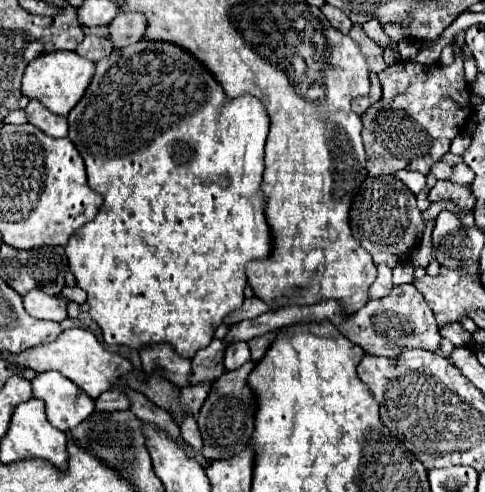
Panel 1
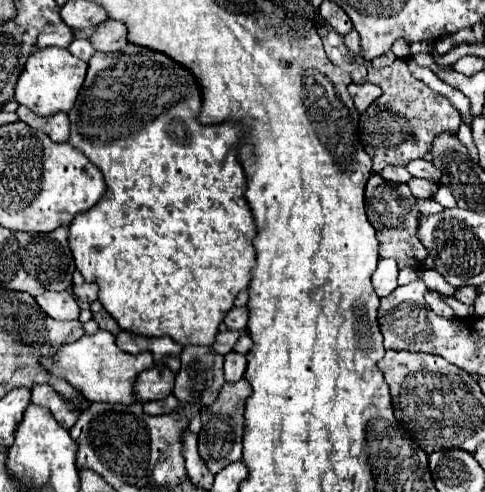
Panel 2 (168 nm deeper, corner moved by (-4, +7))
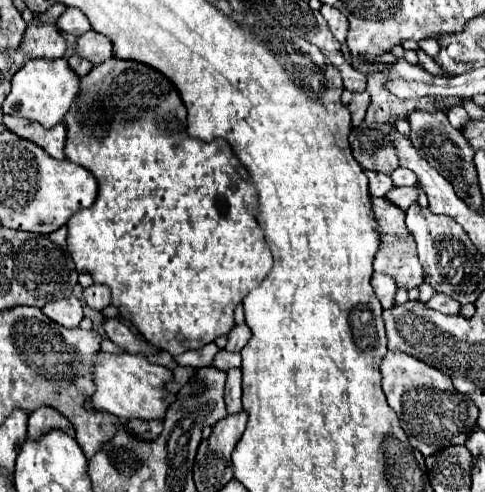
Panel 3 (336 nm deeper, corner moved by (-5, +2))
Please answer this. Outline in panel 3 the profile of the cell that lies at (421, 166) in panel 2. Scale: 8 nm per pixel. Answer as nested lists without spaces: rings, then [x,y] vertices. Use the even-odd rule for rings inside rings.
[[[403,167],[395,169],[395,171],[391,173],[391,179],[393,179],[393,185],[395,185],[395,187],[411,187],[411,185],[417,183],[415,173],[411,173],[409,169],[403,169]]]

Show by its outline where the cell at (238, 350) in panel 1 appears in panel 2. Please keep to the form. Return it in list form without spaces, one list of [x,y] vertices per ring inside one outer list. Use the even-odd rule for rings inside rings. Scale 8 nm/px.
[[[228,352],[224,358],[226,358],[224,360],[226,380],[228,382],[240,380],[244,376],[244,370],[246,370],[246,356],[244,354],[238,354],[238,352]]]

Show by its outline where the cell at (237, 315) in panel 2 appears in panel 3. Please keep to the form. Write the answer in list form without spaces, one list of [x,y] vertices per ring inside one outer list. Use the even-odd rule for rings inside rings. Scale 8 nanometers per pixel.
[[[235,325],[229,333],[229,341],[227,341],[225,349],[231,353],[241,351],[249,339],[251,339],[251,329],[247,325]]]

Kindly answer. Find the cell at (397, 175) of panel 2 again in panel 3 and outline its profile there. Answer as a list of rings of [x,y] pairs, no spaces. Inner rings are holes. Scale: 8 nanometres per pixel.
[[[365,171],[365,175],[369,177],[369,193],[371,193],[371,197],[385,197],[385,193],[393,187],[391,177],[385,175],[385,173]]]

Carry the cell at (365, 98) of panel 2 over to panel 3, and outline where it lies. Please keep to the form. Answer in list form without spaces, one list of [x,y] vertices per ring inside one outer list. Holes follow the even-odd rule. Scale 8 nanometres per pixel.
[[[343,91],[341,95],[341,103],[351,111],[351,119],[353,119],[353,127],[357,127],[367,111],[369,105],[369,95],[363,93],[351,93],[351,91]]]

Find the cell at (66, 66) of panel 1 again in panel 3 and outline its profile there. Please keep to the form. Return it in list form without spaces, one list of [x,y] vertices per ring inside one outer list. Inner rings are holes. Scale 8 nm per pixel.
[[[31,59],[21,71],[15,73],[11,81],[11,93],[3,103],[3,113],[15,117],[27,117],[51,129],[53,125],[63,121],[67,109],[71,107],[71,101],[75,99],[75,93],[79,93],[79,77],[71,73],[71,67],[67,65],[65,59],[55,61]]]

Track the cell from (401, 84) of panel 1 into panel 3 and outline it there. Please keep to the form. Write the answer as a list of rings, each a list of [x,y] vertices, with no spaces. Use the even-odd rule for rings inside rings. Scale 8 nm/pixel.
[[[373,73],[369,75],[367,81],[367,93],[371,95],[371,105],[367,109],[367,115],[363,119],[363,123],[359,127],[355,127],[349,135],[349,145],[353,151],[353,157],[357,159],[357,163],[363,169],[371,169],[371,171],[379,171],[379,173],[393,173],[399,167],[399,161],[395,157],[395,149],[391,149],[391,141],[389,141],[389,131],[393,129],[393,121],[399,119],[407,119],[407,113],[411,113],[411,109],[429,109],[431,113],[437,111],[437,105],[431,97],[423,97],[417,101],[403,101],[399,97],[395,97],[393,93],[389,93],[383,85],[383,81],[387,81],[385,73]]]

